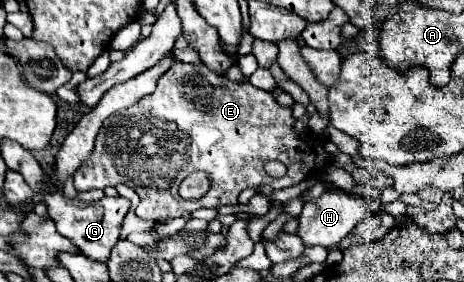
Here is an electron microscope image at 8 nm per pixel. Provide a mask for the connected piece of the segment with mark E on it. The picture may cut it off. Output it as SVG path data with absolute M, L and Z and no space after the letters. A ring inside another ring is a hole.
M177 61L161 79L157 89L151 95L145 95L139 103L133 107L117 113L119 119L111 119L111 129L101 129L105 133L99 133L99 149L95 149L93 159L87 161L77 169L73 175L73 185L77 191L89 191L89 189L105 189L107 185L117 185L125 183L137 191L141 197L137 205L137 217L147 219L147 221L167 221L173 217L183 217L185 213L193 213L199 208L216 208L217 205L235 205L237 197L243 189L247 187L259 187L259 185L269 185L273 189L283 189L301 183L309 173L317 173L325 165L337 165L351 173L357 183L365 183L377 189L385 189L393 185L393 179L373 171L373 169L363 169L355 165L347 155L339 153L335 157L330 154L337 154L338 147L327 140L323 151L323 143L319 139L313 139L313 143L301 141L293 133L293 115L289 107L281 107L269 91L257 89L251 83L235 83L227 79L225 75L219 75L215 71L203 73L205 65L187 65ZM277 159L287 167L287 175L281 179L273 179L267 175L263 169L265 161ZM193 171L205 171L209 173L211 187L207 194L200 199L183 199L179 195L179 185L183 177L187 177Z

